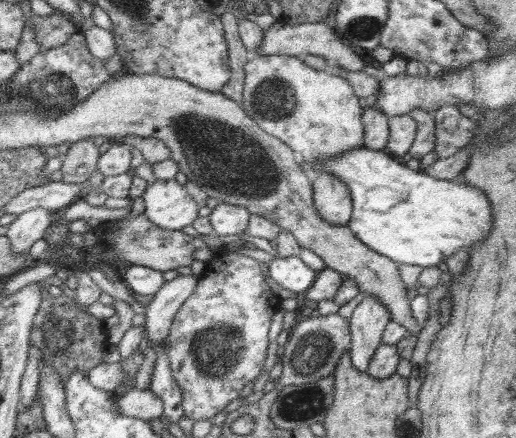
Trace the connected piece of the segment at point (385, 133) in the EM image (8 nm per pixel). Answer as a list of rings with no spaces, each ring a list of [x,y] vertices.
[[[370,102],[362,113],[364,147],[382,152],[387,146],[390,130],[388,117]]]

